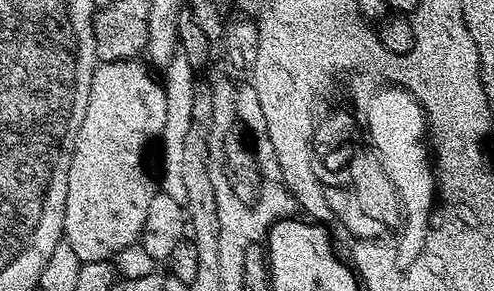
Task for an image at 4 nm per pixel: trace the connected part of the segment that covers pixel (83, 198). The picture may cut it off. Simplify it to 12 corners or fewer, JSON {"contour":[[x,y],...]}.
{"contour":[[145,63],[94,69],[64,243],[86,263],[139,243],[165,126]]}

